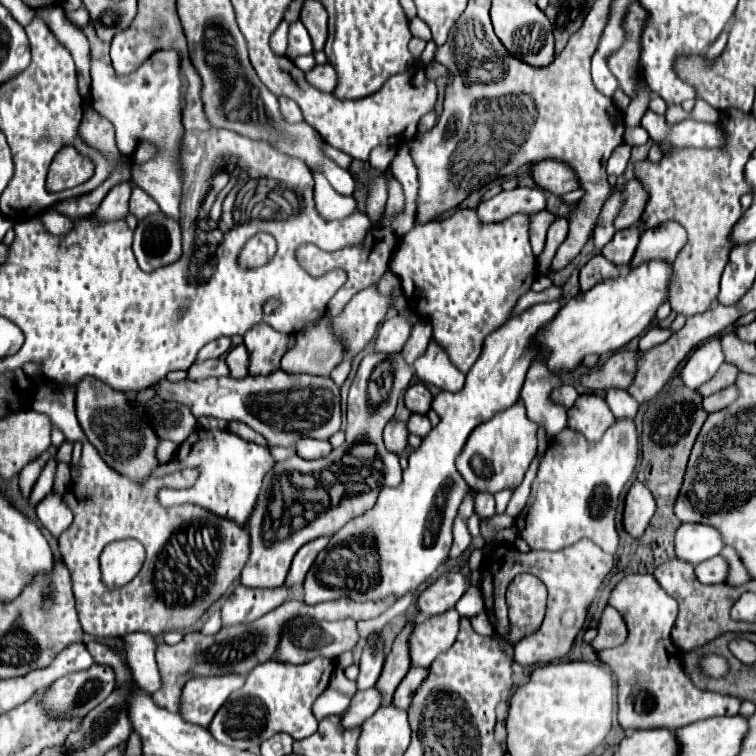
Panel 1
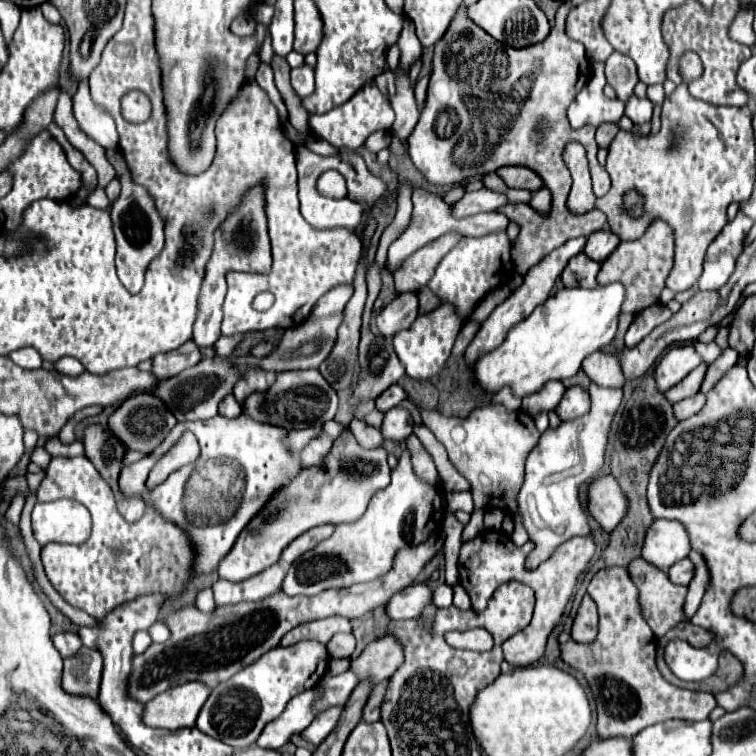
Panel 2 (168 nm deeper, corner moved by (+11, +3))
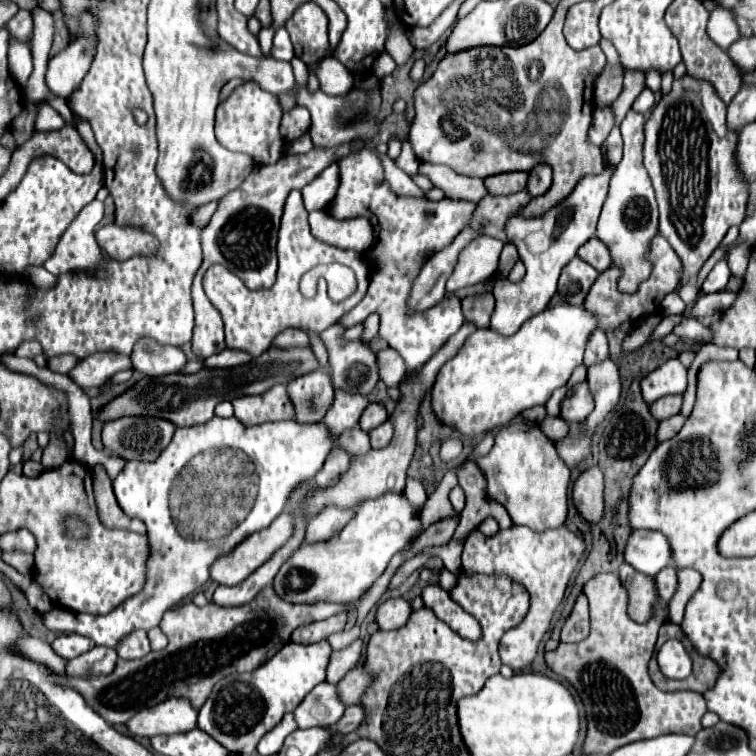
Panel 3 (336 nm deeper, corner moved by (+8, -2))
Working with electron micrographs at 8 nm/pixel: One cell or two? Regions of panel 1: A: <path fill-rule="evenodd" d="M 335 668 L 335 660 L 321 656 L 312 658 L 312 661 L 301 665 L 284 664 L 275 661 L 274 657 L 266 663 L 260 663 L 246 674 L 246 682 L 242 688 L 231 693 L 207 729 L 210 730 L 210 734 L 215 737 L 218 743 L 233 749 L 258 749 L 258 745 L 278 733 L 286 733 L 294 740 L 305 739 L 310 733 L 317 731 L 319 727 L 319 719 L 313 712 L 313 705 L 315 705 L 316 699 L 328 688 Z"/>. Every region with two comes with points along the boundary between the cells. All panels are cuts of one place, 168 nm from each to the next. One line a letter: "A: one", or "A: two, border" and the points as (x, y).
A: one

